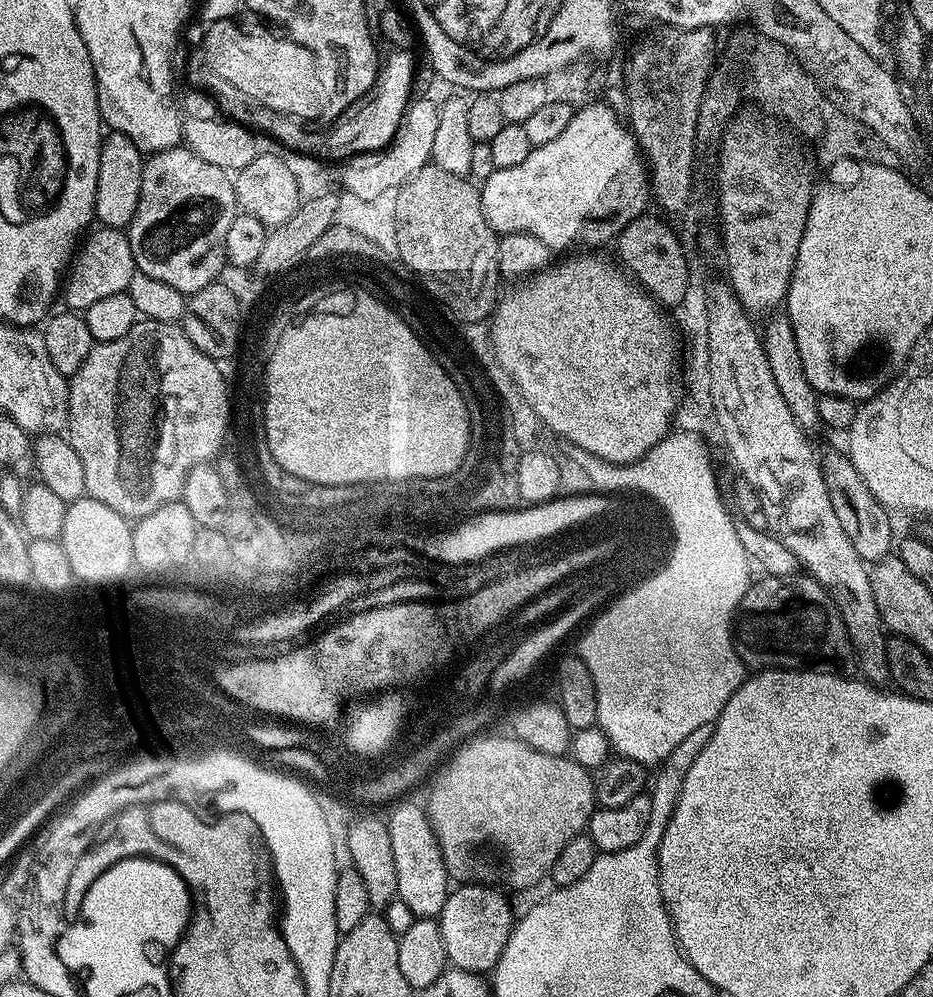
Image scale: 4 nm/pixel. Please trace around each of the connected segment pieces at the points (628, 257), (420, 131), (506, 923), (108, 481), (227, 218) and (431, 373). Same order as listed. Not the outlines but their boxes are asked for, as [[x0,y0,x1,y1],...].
[[614,214,689,310],[339,98,439,201],[438,884,514,974],[66,318,225,522],[126,146,237,294],[264,295,471,484]]

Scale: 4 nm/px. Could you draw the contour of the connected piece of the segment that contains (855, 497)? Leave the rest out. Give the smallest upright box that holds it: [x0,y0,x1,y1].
[823,457,896,564]

